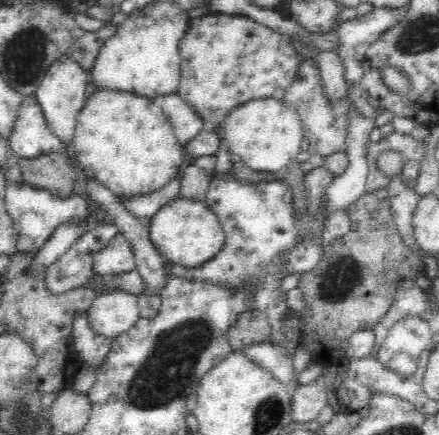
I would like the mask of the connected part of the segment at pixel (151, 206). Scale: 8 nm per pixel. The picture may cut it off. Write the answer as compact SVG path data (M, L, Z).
M182 169L177 173L176 177L169 181L163 188L150 193L149 195L140 197L131 197L131 199L124 199L123 204L140 218L152 218L157 211L163 209L167 203L177 201L180 198L180 191L184 177Z

